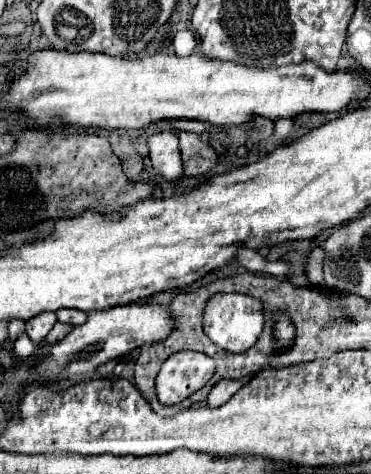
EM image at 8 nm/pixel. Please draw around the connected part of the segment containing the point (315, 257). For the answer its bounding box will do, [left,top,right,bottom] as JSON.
[306,246,326,284]

